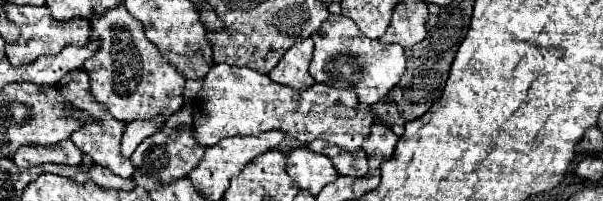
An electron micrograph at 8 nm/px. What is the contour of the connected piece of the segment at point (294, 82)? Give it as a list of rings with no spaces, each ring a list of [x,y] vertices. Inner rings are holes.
[[[304,39],[300,45],[288,49],[282,61],[268,73],[268,77],[280,85],[288,85],[292,89],[304,91],[316,83],[308,73],[310,59],[312,59],[312,41]]]

